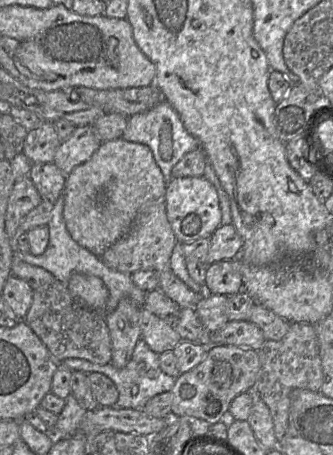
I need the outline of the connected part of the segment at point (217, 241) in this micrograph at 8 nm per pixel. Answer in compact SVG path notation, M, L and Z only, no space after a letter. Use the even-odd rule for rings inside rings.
M231 224L220 225L210 237L210 247L205 257L206 264L239 257L243 240Z

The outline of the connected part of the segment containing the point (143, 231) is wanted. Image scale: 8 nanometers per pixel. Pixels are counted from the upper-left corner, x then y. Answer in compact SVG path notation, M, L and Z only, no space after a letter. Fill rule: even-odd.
M164 198L149 202L141 208L131 230L100 257L104 264L113 270L133 274L139 270L153 270L159 279L159 289L172 299L180 308L194 308L202 293L190 289L171 269L170 258L177 243L166 214Z

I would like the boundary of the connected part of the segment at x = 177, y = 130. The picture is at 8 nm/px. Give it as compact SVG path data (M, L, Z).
M167 101L157 104L146 112L128 117L122 138L129 142L145 144L151 149L166 185L172 179L172 169L177 162L186 153L201 147L199 141L186 130L177 111Z

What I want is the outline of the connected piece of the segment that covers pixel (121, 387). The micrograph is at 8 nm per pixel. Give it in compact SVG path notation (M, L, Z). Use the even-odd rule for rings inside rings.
M141 338L133 351L132 359L123 368L116 368L110 362L106 365L98 365L90 361L79 358L68 358L59 364L64 364L72 371L81 371L85 373L101 373L109 377L115 384L119 391L118 400L115 404L116 408L125 409L142 409L145 404L154 396L171 391L174 387L176 378L171 377L164 373L159 364L158 353L152 351L146 342Z

